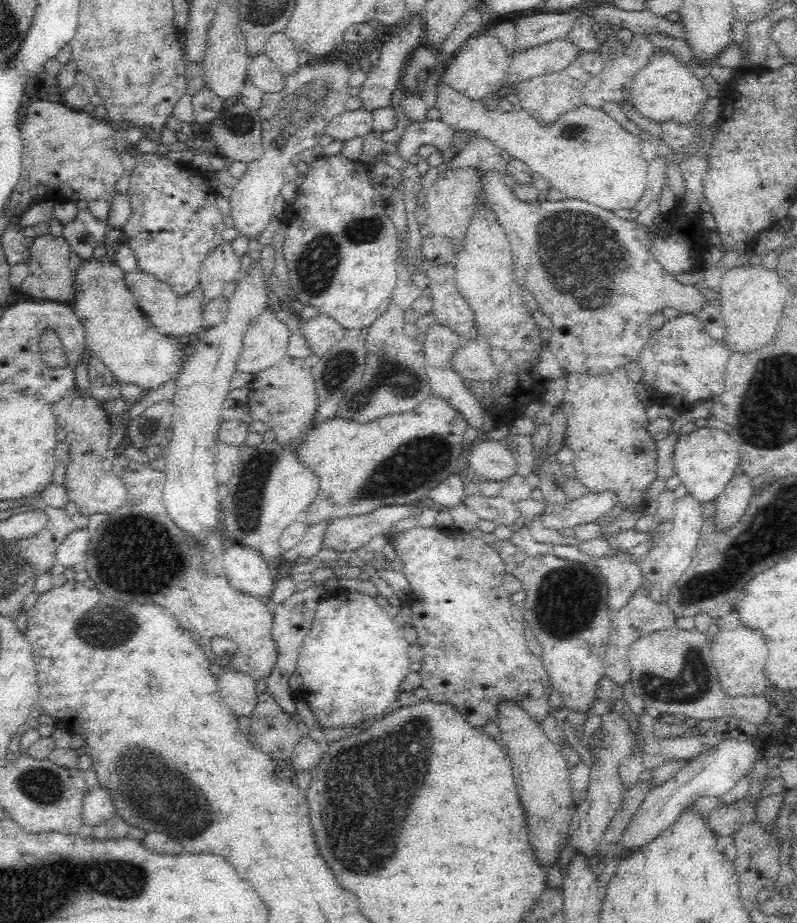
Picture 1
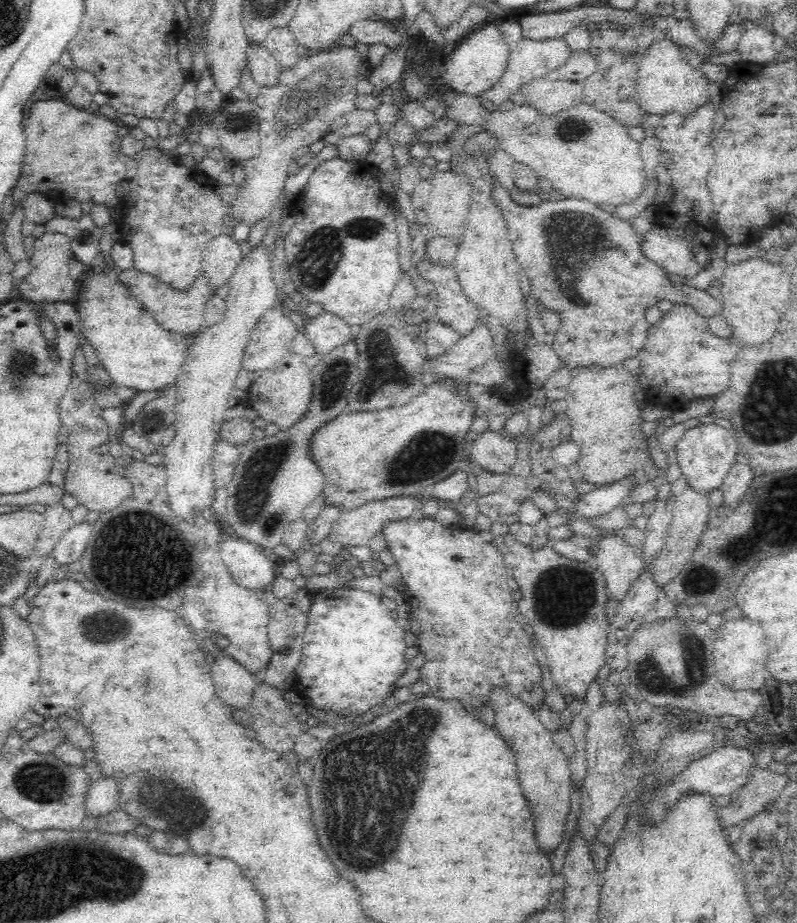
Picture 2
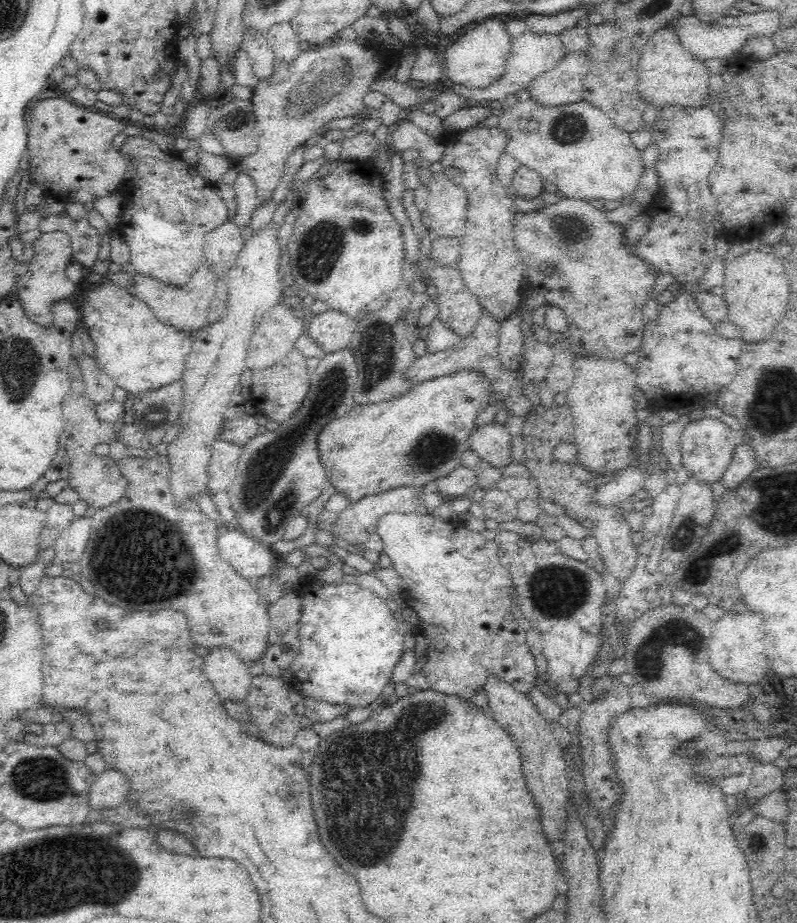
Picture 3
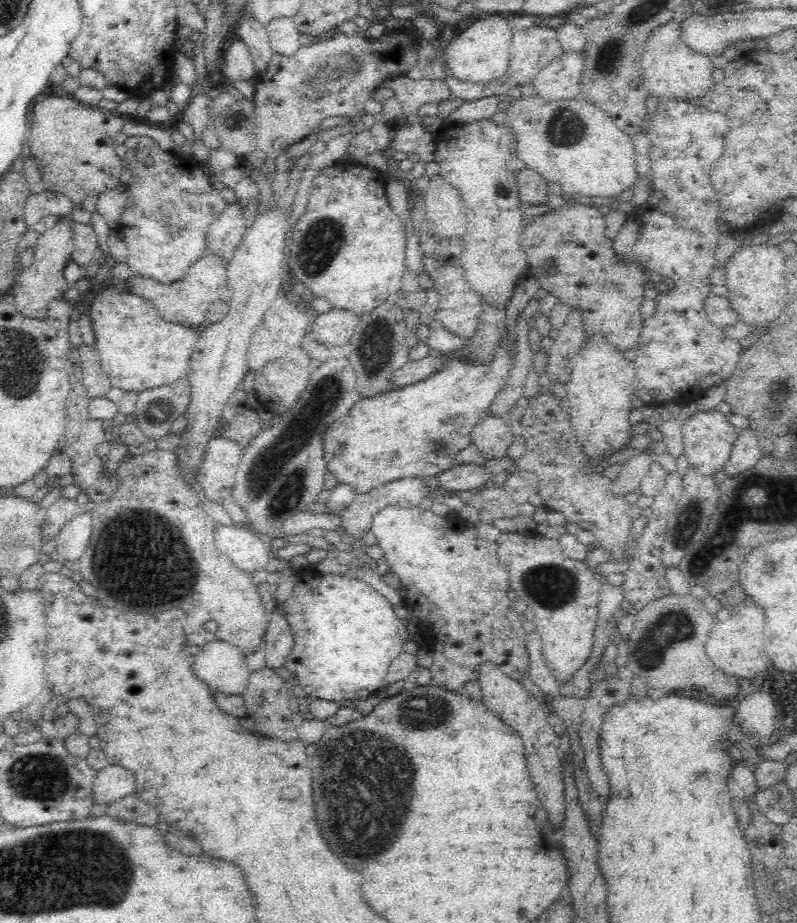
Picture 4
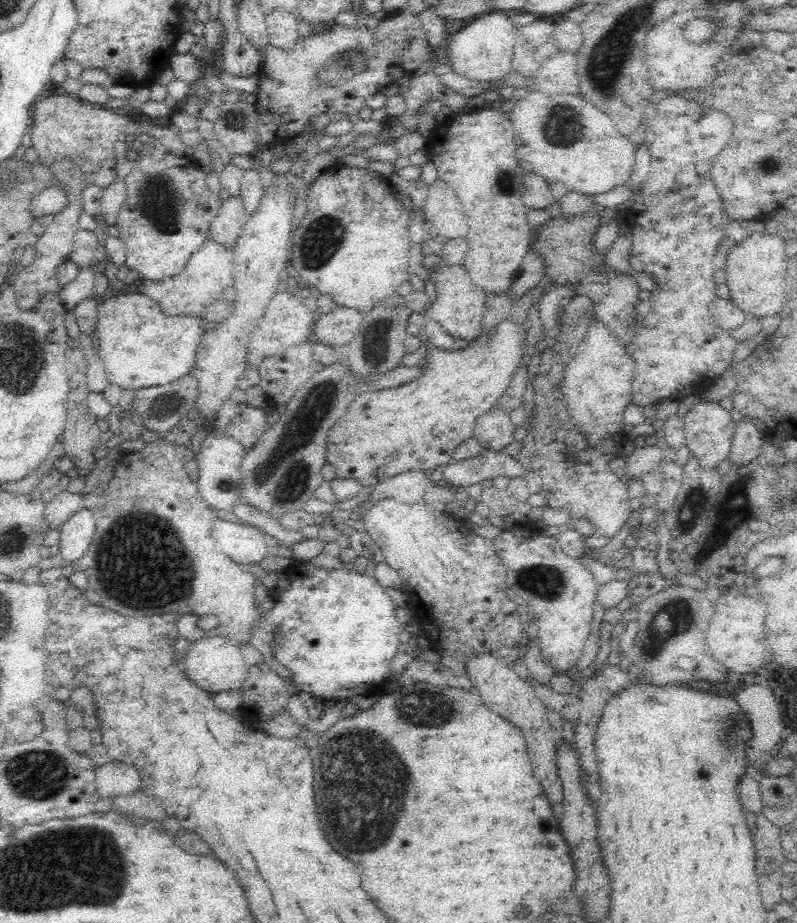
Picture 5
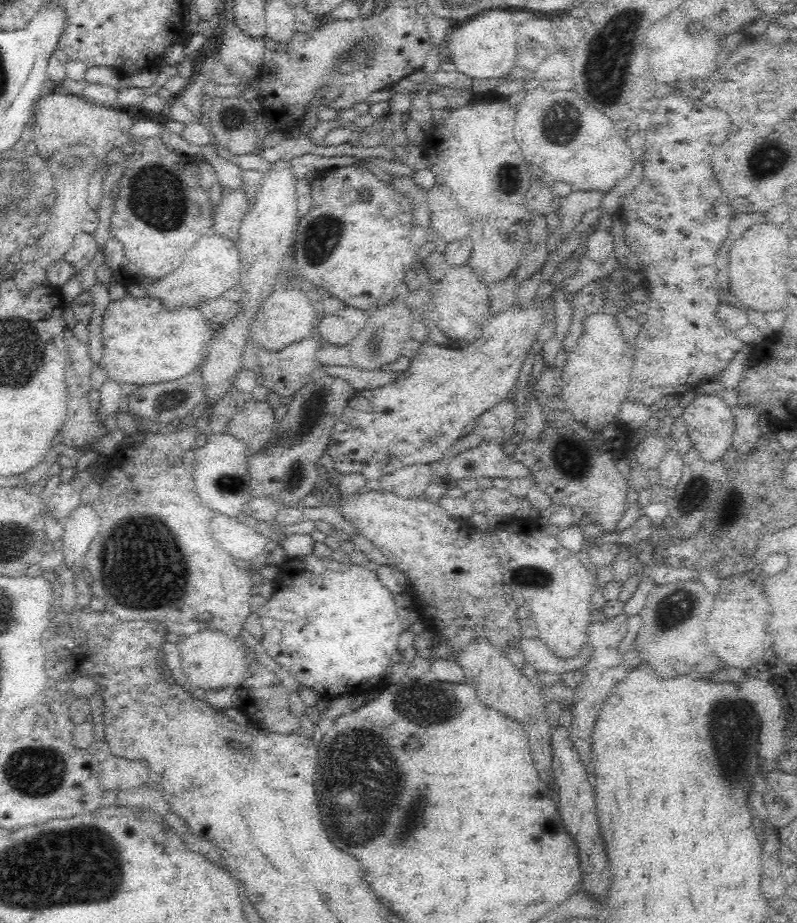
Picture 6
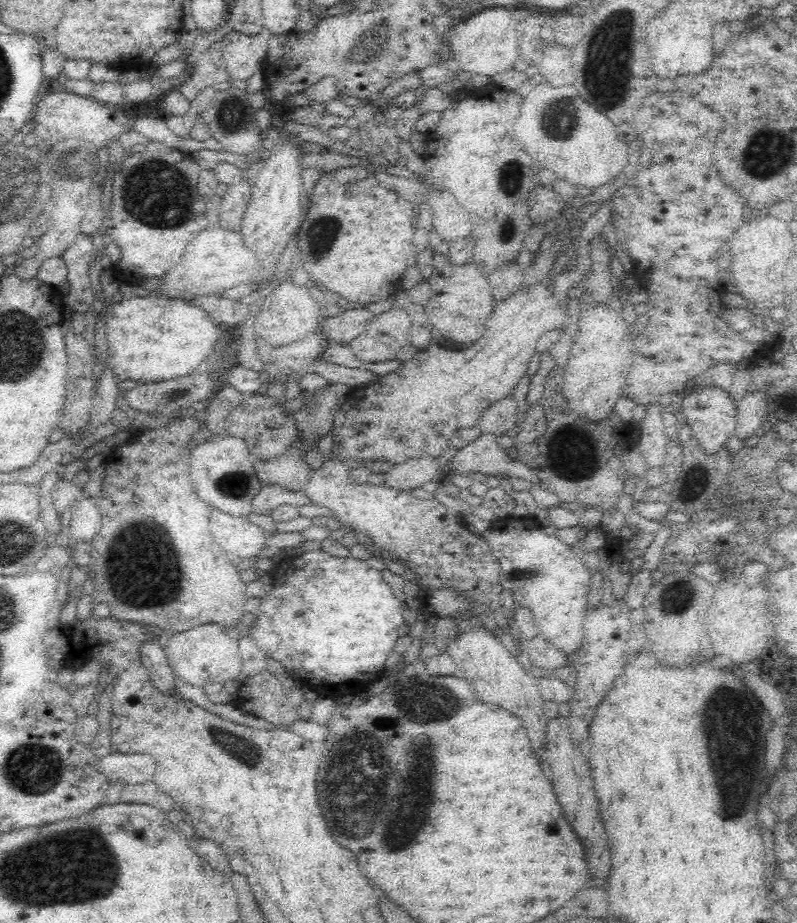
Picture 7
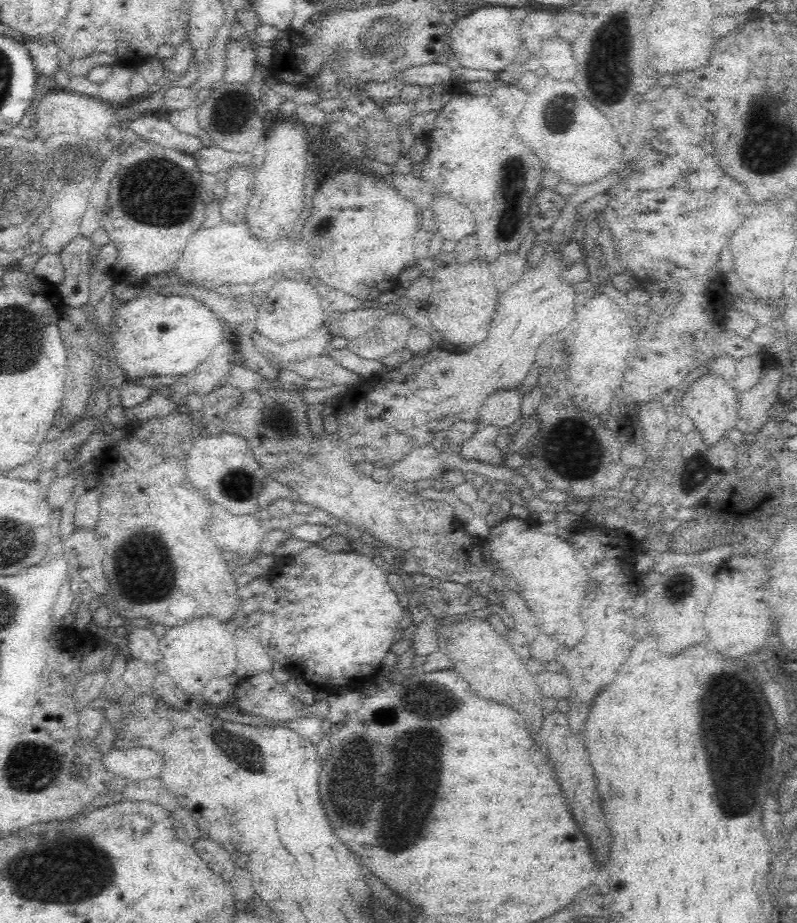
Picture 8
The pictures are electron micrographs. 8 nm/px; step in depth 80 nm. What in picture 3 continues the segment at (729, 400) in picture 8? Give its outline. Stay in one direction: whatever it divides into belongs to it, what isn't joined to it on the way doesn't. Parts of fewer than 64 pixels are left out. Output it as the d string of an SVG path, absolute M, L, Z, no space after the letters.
M703 415L692 419L684 427L680 437L680 448L684 466L698 481L714 483L723 477L726 466L730 464L736 445L743 442L743 433L730 429L720 418L708 418Z

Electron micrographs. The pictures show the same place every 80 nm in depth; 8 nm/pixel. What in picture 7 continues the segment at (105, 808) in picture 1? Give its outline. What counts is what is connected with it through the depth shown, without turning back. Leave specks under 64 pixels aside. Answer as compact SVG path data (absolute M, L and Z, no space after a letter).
M111 751L108 756L99 759L99 769L109 782L138 784L152 779L157 768L150 754Z

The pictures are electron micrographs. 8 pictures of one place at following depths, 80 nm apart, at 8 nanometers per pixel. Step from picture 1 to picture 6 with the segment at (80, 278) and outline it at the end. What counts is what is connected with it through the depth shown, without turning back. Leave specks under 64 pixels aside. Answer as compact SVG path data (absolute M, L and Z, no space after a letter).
M126 294L120 300L110 301L103 315L102 337L104 353L102 363L107 378L112 378L118 384L156 384L170 382L182 378L199 368L201 362L208 354L208 344L216 334L216 326L202 316L198 308L172 308L166 310L158 298L134 297Z

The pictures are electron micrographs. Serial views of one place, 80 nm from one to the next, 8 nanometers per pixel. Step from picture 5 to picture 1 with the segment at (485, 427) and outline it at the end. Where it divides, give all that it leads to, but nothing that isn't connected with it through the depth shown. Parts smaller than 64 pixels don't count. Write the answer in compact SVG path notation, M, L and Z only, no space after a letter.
M478 439L469 454L470 466L481 479L503 482L516 473L517 464L511 448L506 439Z

